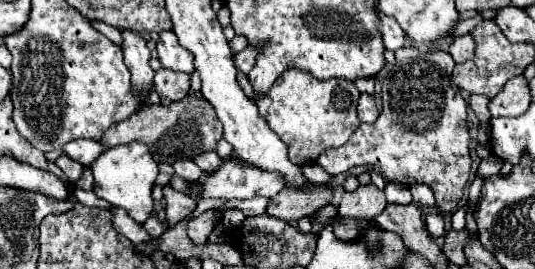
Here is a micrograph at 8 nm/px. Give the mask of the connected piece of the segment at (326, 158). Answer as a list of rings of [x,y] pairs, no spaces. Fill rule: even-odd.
[[[416,47],[396,51],[396,63],[382,81],[382,111],[370,125],[360,125],[342,147],[324,149],[316,163],[332,173],[346,173],[356,165],[380,167],[388,181],[414,185],[426,183],[436,195],[436,205],[448,213],[458,207],[470,177],[470,135],[466,129],[466,101],[452,81],[454,59],[448,51],[422,53]]]

